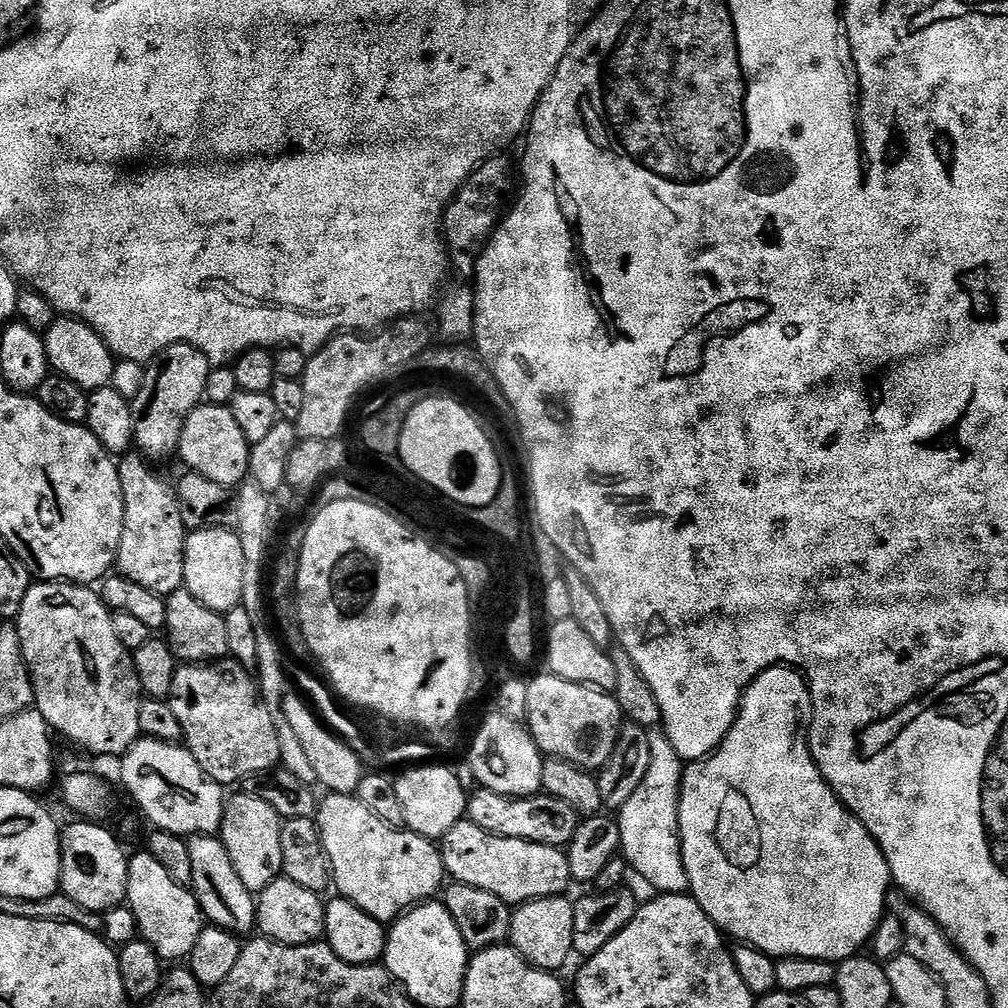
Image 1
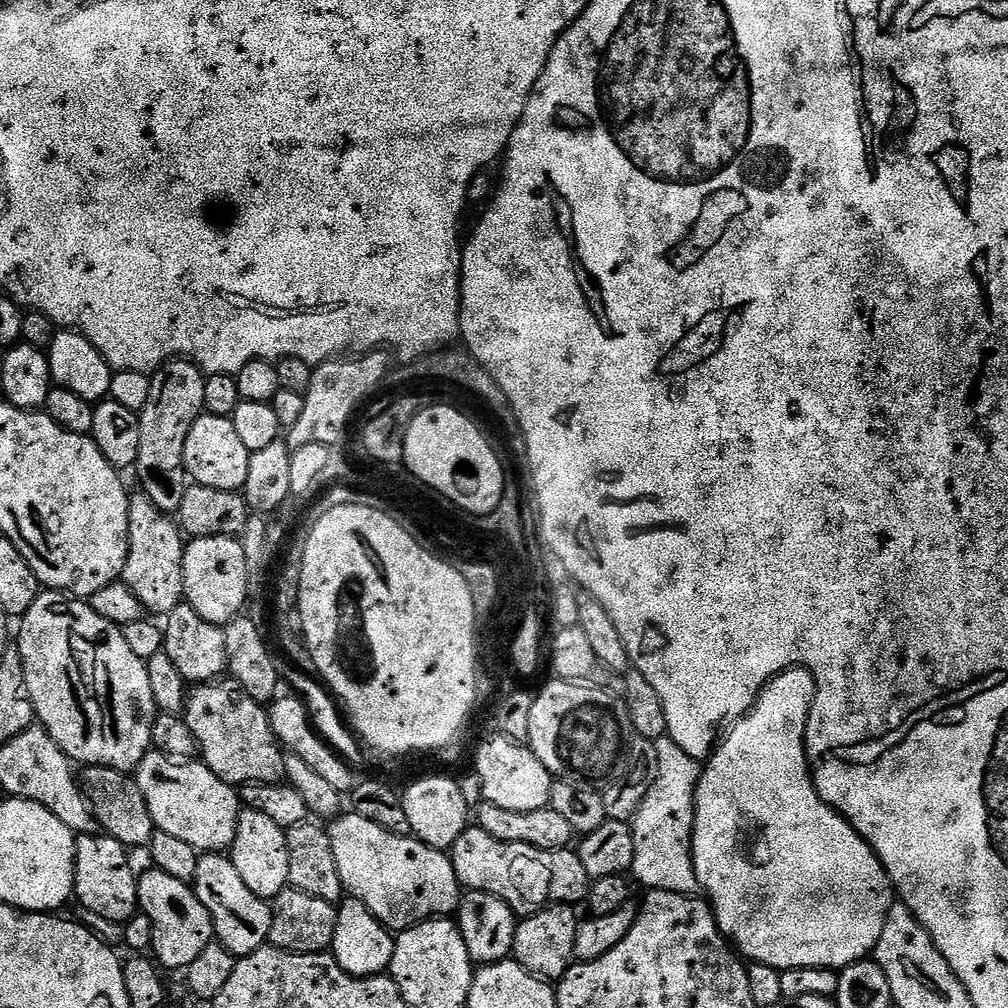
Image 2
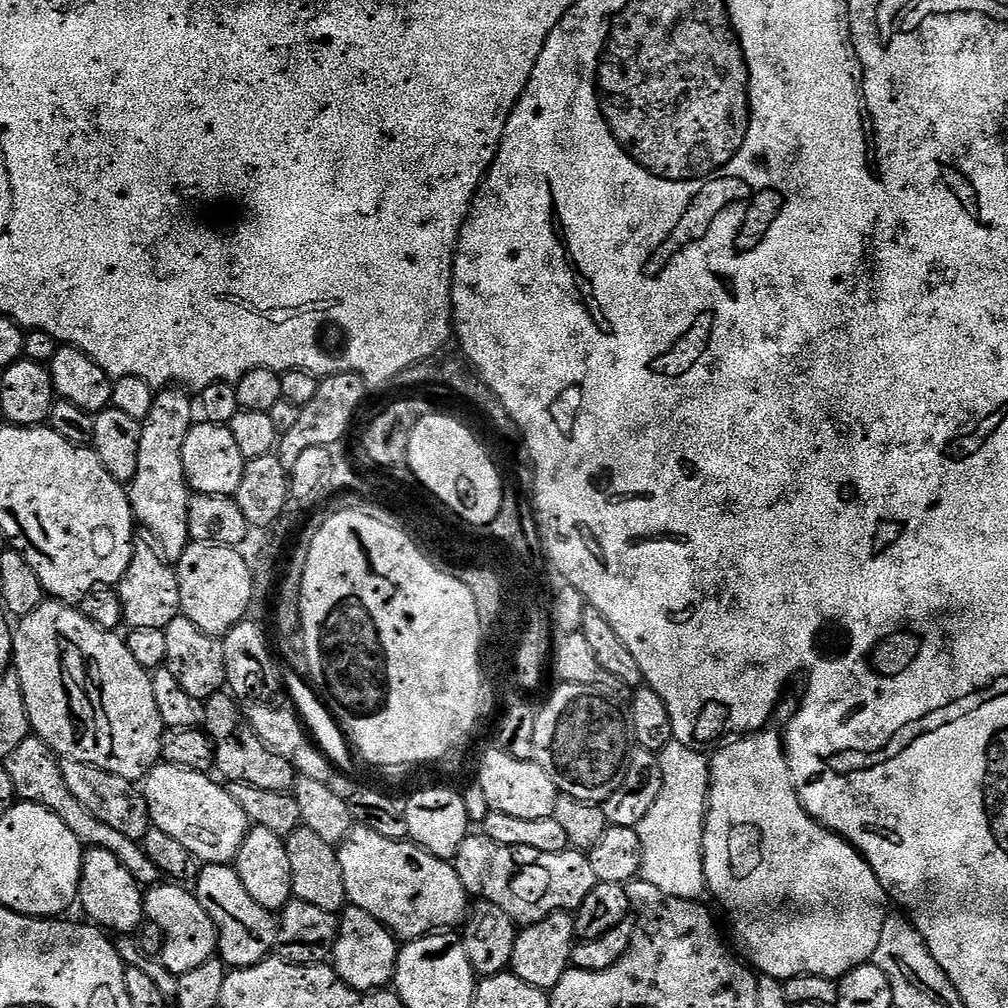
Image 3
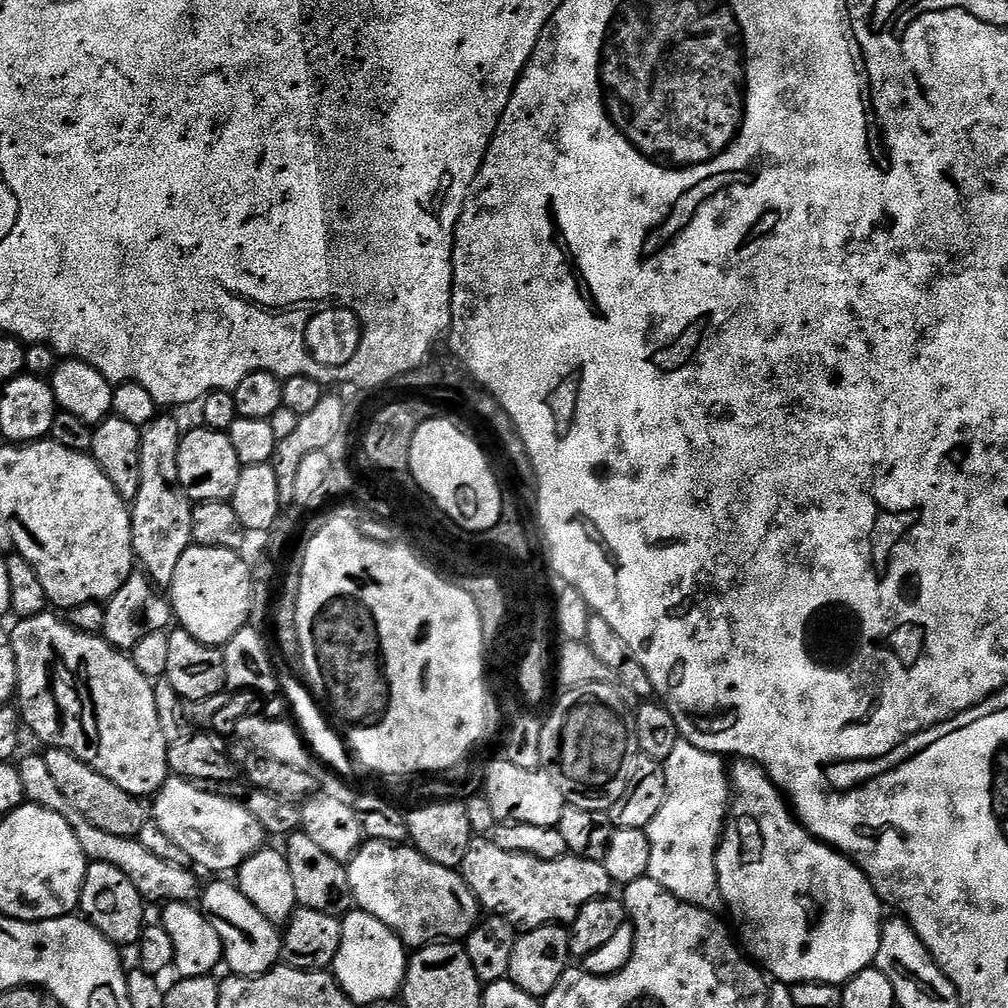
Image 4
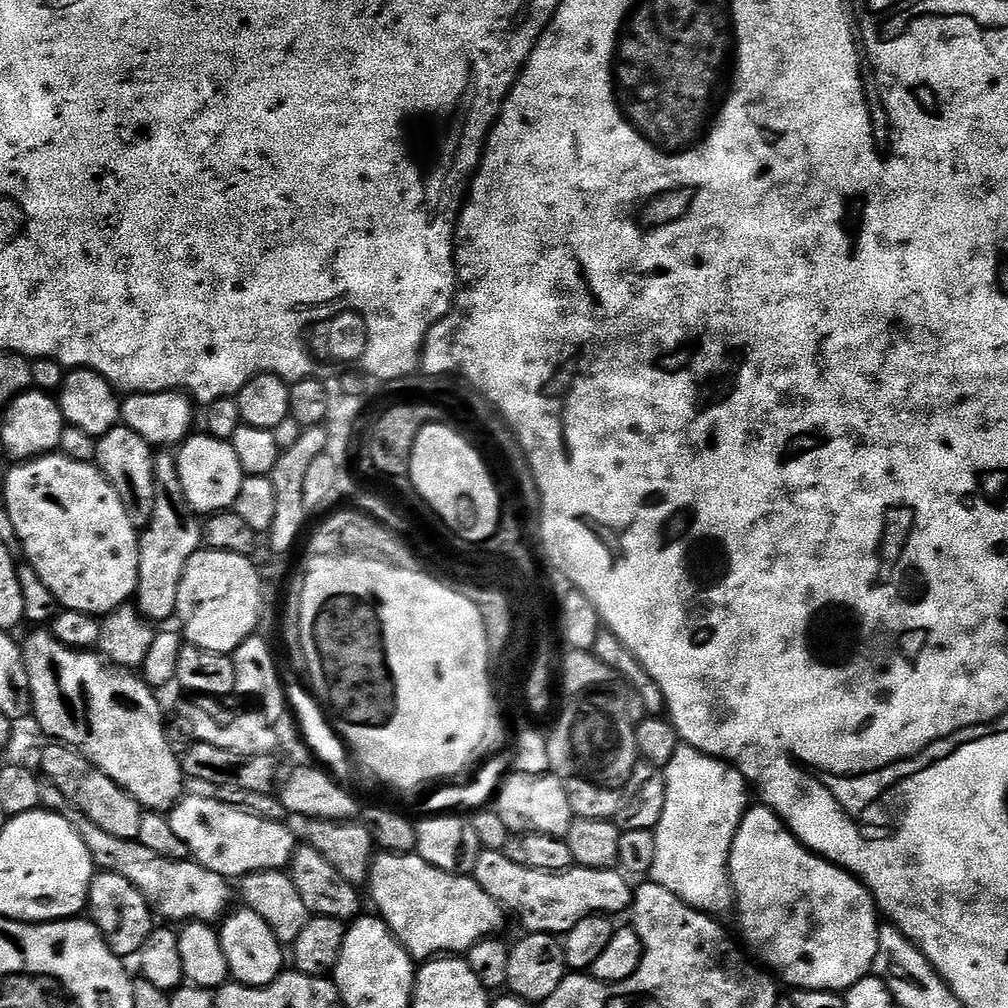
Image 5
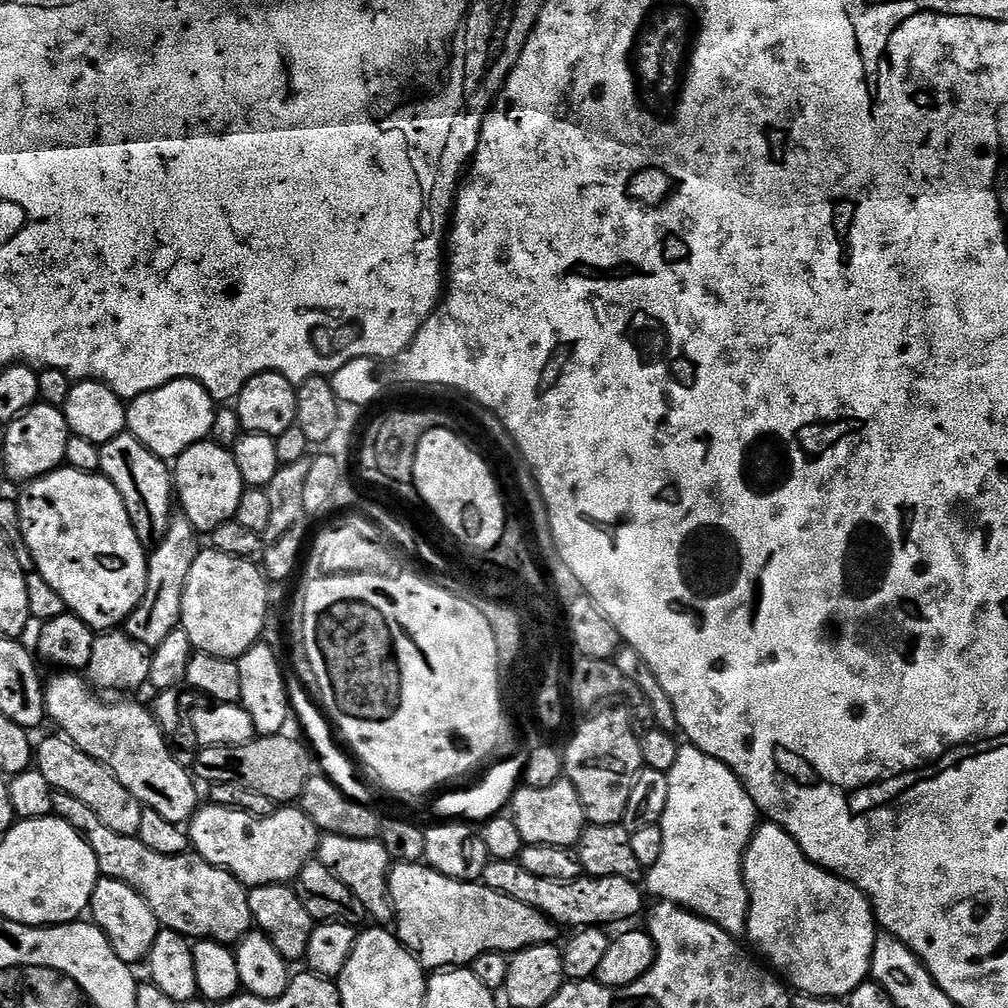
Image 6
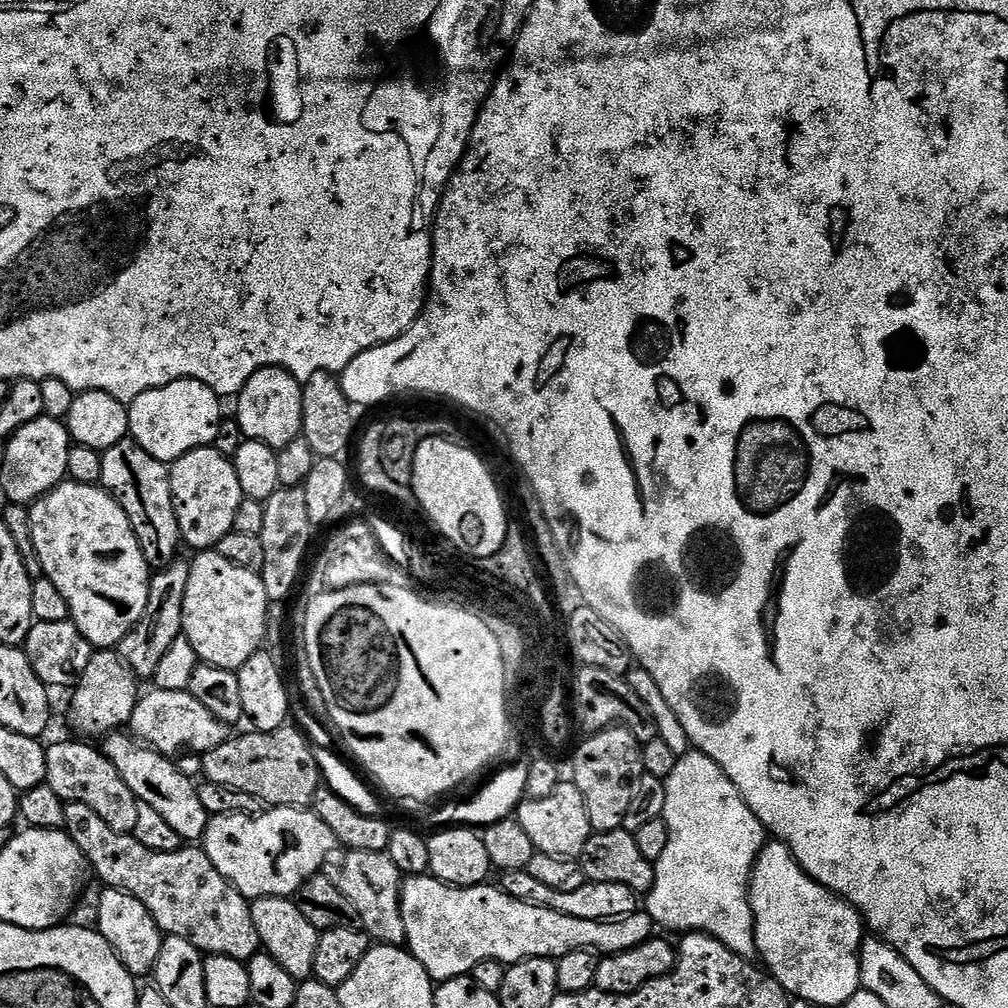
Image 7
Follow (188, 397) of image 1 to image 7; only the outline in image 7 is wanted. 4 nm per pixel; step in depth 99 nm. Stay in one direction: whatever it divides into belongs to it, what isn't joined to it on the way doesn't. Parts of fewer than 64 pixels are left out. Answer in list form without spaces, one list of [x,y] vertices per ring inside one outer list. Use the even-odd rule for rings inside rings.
[[[177,558],[165,568],[159,569],[148,581],[148,597],[146,598],[146,610],[142,618],[122,638],[118,645],[120,657],[124,659],[124,665],[138,678],[155,677],[159,663],[162,662],[166,650],[174,638],[181,636],[184,630],[182,622],[182,602],[186,598],[186,582],[190,582],[190,563],[187,559]]]

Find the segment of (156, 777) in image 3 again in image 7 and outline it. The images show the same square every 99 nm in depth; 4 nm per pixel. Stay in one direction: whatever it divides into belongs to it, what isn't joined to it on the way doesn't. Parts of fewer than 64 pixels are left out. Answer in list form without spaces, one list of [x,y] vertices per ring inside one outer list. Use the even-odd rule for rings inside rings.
[[[274,808],[257,816],[222,814],[208,821],[202,841],[204,853],[248,901],[267,896],[295,897],[296,891],[321,871],[338,845],[334,830],[308,808]]]

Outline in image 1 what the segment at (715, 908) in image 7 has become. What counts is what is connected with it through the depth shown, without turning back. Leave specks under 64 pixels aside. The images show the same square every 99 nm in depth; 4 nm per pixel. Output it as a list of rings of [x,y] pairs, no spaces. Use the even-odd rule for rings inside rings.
[[[663,730],[649,731],[648,737],[650,738],[650,766],[646,770],[646,778],[642,778],[642,786],[634,790],[634,795],[626,801],[626,806],[618,810],[620,852],[629,868],[638,870],[638,874],[643,874],[656,887],[657,893],[687,893],[689,891],[688,875],[680,845],[680,783],[684,777],[686,764],[680,759],[678,750],[670,746],[670,738]]]

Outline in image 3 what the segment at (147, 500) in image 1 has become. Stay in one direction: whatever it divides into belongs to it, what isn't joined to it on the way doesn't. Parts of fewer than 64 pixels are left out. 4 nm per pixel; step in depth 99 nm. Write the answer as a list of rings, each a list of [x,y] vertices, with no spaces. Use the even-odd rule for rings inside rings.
[[[137,539],[132,545],[130,566],[126,566],[126,574],[122,574],[118,591],[124,624],[129,629],[158,630],[170,626],[170,622],[174,622],[174,618],[182,614],[178,578],[175,567],[165,560],[155,543],[151,539],[143,539]]]

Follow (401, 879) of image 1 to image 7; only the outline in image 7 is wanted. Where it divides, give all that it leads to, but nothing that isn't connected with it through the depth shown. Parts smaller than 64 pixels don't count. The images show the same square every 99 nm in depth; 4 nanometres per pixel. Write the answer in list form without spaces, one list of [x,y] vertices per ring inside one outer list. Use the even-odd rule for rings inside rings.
[[[431,874],[407,877],[400,885],[400,905],[402,922],[406,922],[406,948],[413,958],[422,962],[426,974],[434,982],[453,980],[472,973],[478,962],[496,960],[502,965],[516,964],[526,958],[546,958],[556,960],[574,950],[587,948],[597,954],[625,952],[642,942],[653,939],[654,925],[647,911],[638,910],[621,920],[587,920],[570,918],[542,906],[512,900],[504,889],[485,882],[473,888],[456,888],[443,884]]]

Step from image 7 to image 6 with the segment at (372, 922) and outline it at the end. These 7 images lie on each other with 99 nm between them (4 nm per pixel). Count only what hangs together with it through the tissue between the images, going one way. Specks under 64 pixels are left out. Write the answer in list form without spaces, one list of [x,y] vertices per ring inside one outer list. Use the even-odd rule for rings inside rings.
[[[324,834],[317,839],[315,859],[350,886],[350,894],[362,902],[365,913],[372,916],[377,925],[384,926],[393,919],[392,899],[388,893],[388,871],[393,866],[390,854],[386,854],[386,846],[382,846],[379,838],[367,840],[366,838],[342,838],[342,834]]]

